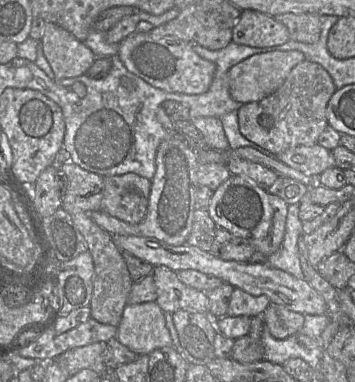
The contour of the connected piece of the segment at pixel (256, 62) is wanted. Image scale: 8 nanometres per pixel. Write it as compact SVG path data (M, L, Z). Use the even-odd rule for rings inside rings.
M273 51L252 55L231 67L228 71L231 97L242 104L259 101L276 91L290 71L305 60L301 51Z

